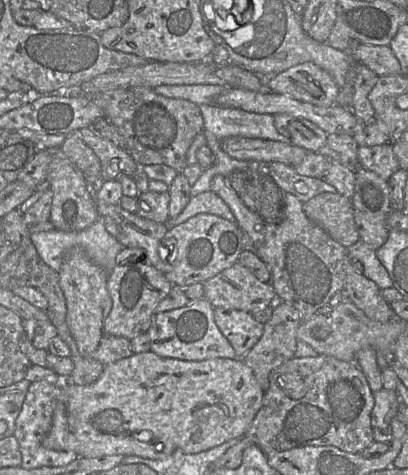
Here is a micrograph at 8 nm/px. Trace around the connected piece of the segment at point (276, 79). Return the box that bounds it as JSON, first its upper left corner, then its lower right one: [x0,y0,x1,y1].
[266,62,340,107]

